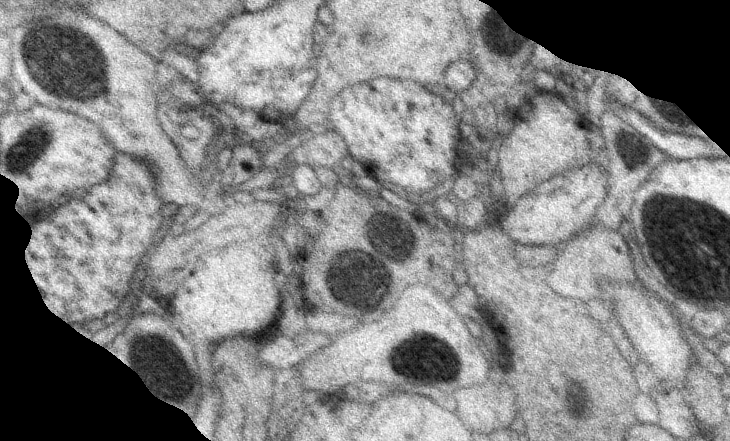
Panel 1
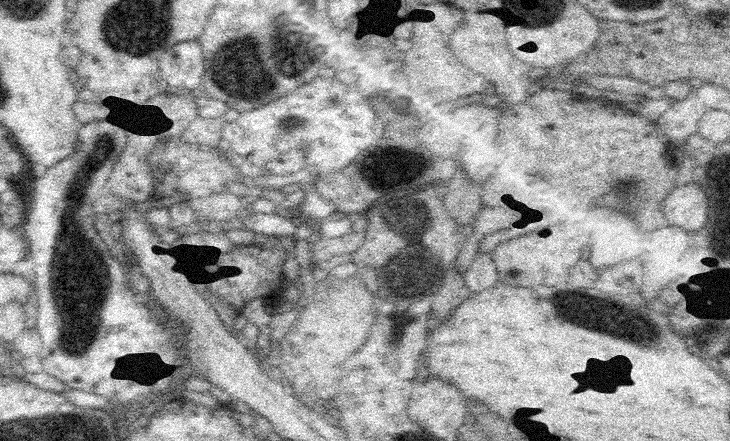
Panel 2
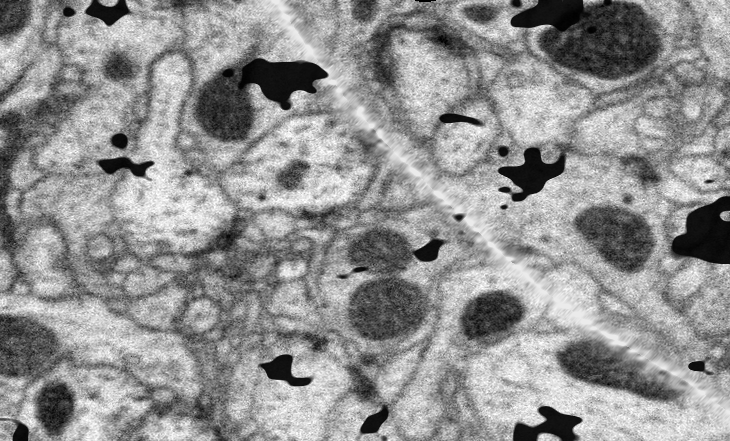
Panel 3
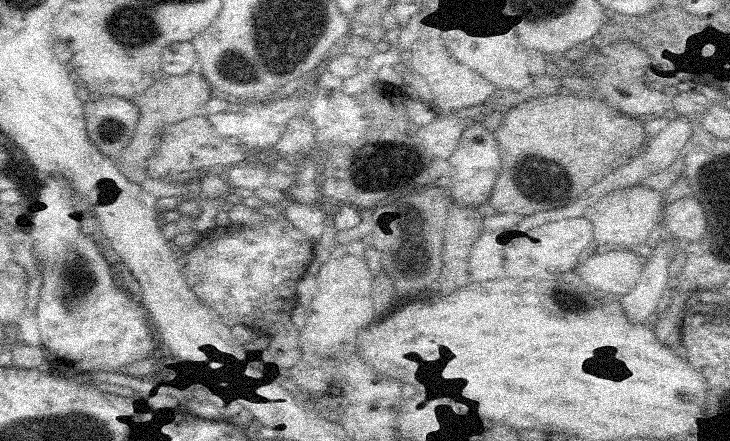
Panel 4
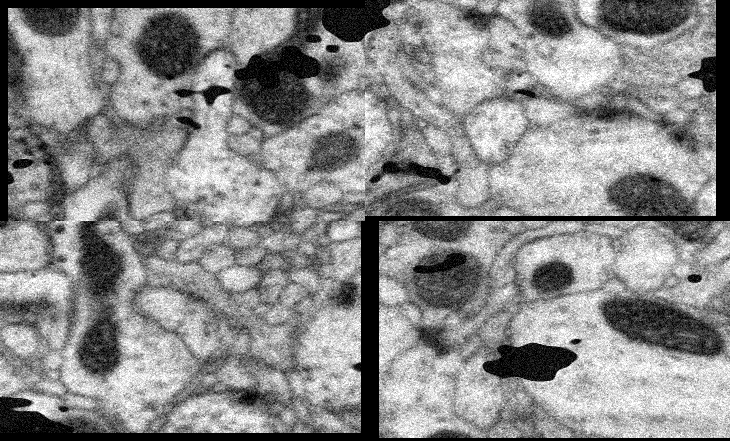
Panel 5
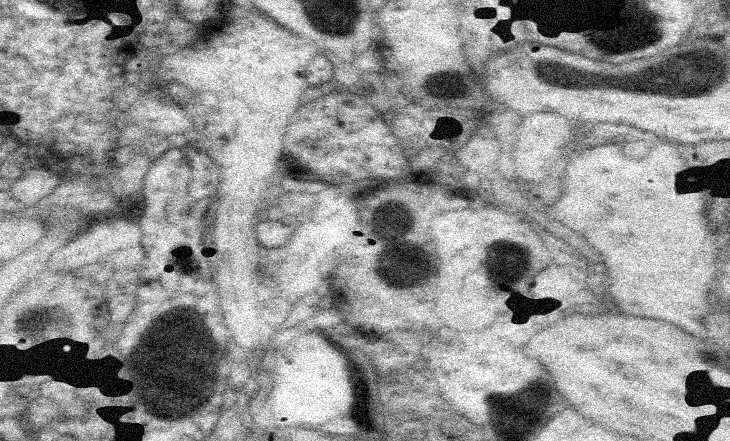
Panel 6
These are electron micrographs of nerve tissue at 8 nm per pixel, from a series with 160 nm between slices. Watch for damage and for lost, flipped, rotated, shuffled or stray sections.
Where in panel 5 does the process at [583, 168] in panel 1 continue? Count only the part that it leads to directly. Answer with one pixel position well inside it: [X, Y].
[493, 128]

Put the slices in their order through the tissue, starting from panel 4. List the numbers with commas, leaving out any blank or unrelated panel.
4, 2, 5, 3, 1, 6

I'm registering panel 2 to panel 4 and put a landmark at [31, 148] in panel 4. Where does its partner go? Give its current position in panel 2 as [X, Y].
[35, 151]

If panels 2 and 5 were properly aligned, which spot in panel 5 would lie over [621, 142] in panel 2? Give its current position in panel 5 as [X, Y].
[640, 149]

